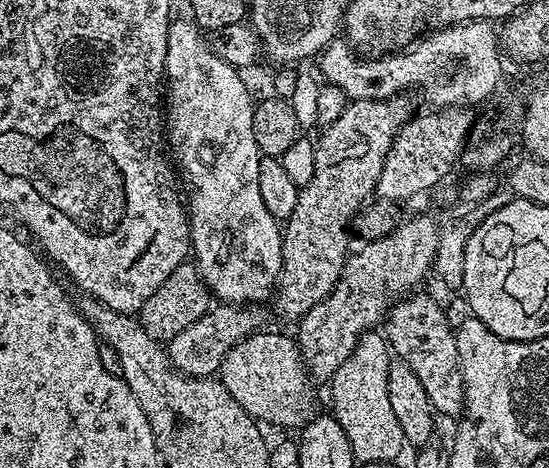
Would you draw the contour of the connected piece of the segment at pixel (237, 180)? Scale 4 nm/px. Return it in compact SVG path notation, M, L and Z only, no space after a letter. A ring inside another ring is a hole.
M171 22L166 54L168 102L164 107L164 121L173 162L180 171L182 166L186 183L190 186L188 218L192 259L215 300L226 305L255 305L275 294L278 275L282 272L283 228L279 220L264 209L260 197L260 152L256 137L252 137L254 103L245 81L238 75L241 75L239 68L216 57L197 23Z

